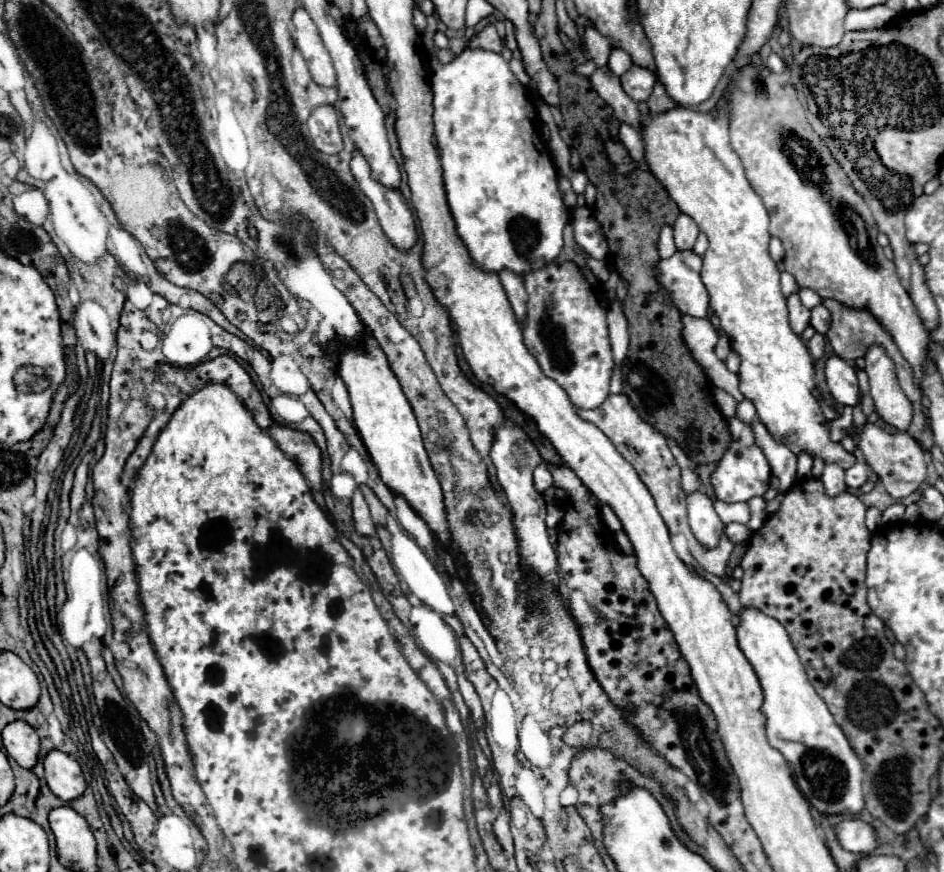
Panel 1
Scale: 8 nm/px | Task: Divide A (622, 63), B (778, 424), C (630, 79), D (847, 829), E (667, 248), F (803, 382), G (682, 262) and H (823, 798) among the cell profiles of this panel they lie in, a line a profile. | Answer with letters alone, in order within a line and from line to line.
A
B F
C
D
E
G
H

